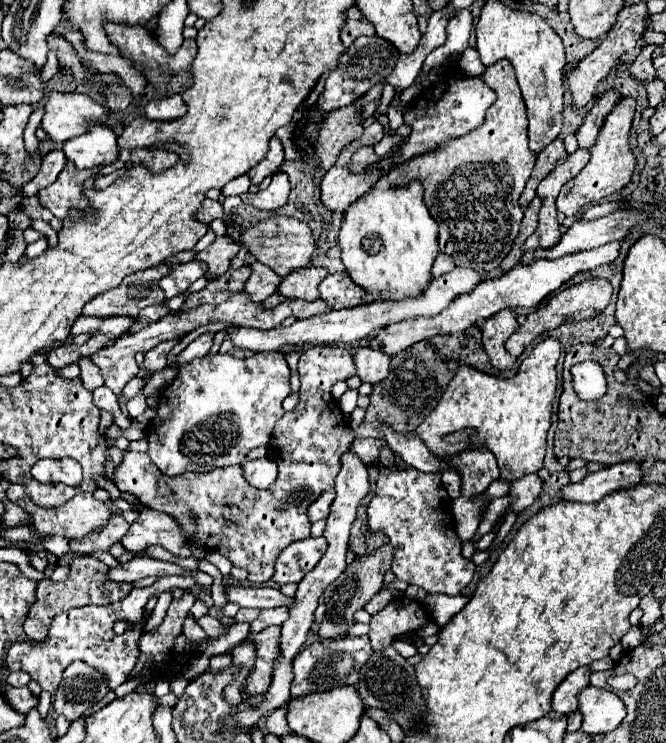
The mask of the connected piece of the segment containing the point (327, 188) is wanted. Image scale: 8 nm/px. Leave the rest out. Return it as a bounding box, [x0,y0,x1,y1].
[320,148,379,212]

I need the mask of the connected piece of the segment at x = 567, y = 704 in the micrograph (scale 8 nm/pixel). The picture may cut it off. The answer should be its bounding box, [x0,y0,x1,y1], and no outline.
[553,666,591,714]

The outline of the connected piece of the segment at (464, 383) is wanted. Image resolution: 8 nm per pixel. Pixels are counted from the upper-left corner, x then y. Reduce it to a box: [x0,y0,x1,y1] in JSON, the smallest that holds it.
[417,338,561,478]

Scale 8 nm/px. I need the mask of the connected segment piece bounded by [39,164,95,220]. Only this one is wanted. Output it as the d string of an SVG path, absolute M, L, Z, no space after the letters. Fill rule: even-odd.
M67 164L59 178L43 188L39 192L39 202L53 212L53 216L57 218L65 218L67 210L73 206L79 206L85 214L89 214L89 202L81 196L83 192L83 182L87 178L91 178L95 174L95 170L77 170L73 164Z

